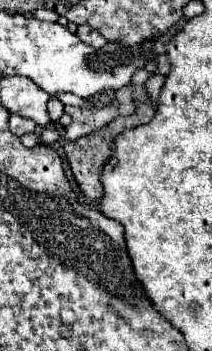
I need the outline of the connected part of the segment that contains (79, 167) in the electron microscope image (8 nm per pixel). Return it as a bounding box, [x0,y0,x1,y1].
[64,103,154,199]

